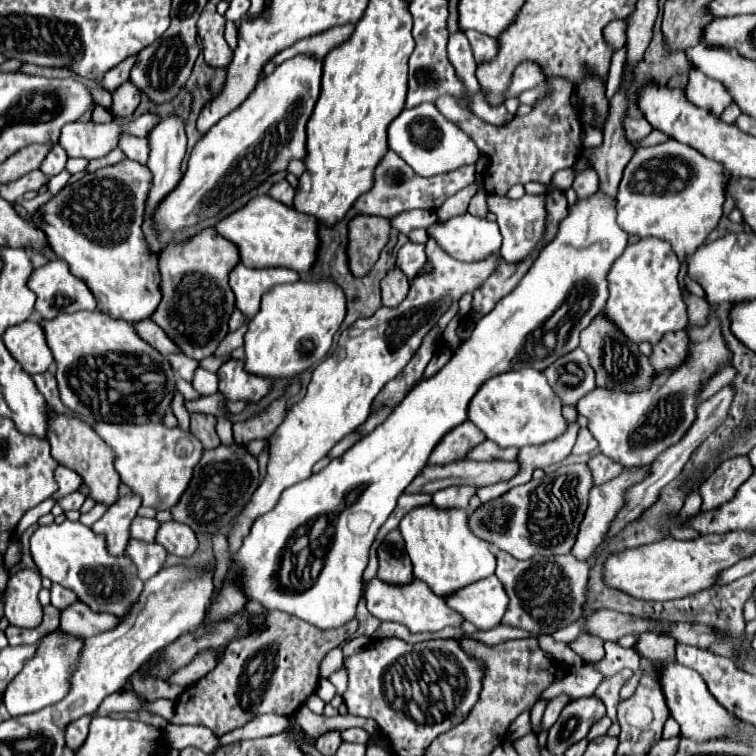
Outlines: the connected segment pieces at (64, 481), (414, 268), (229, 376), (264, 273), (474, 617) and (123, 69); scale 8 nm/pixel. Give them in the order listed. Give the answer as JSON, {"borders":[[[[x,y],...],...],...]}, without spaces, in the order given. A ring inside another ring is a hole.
{"borders":[[[[59,465],[59,467],[55,469],[55,479],[57,479],[57,483],[59,483],[59,491],[55,493],[55,497],[65,497],[67,493],[77,491],[79,485],[83,483],[83,479],[81,479],[77,473],[73,473],[73,469],[63,467],[63,465]]],[[[405,243],[399,253],[397,253],[397,263],[395,267],[401,269],[409,279],[413,279],[421,267],[427,263],[427,257],[425,257],[425,245],[419,245],[419,243]]],[[[229,359],[217,371],[219,375],[219,391],[229,401],[247,401],[257,403],[261,401],[271,389],[275,379],[257,377],[243,369],[243,363],[237,359]]],[[[237,265],[229,273],[229,285],[235,293],[235,307],[251,319],[259,311],[261,295],[281,283],[295,283],[299,279],[297,271],[285,267],[269,267],[269,269],[249,269],[245,265]]],[[[495,575],[457,589],[445,597],[449,609],[457,611],[465,621],[477,629],[493,629],[501,623],[507,609],[507,593]]],[[[129,57],[129,59],[121,61],[121,65],[113,67],[113,69],[111,69],[111,71],[109,71],[109,73],[103,77],[101,87],[103,87],[105,91],[113,93],[113,91],[115,91],[119,85],[123,85],[125,81],[129,81],[129,71],[131,71],[133,63],[135,63],[135,57]]]]}

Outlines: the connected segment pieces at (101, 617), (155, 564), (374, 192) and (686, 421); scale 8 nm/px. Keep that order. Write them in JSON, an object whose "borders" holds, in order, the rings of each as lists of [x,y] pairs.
{"borders":[[[[81,601],[61,611],[61,629],[77,639],[89,639],[103,631],[111,631],[115,625],[119,625],[119,621],[121,617],[113,617],[109,613],[93,613]]],[[[131,539],[127,545],[127,555],[135,561],[137,569],[139,569],[139,577],[143,581],[151,579],[155,573],[159,573],[159,569],[165,563],[165,547],[161,547],[159,543],[145,543],[139,539]]],[[[389,151],[381,165],[375,171],[375,185],[371,191],[367,191],[361,199],[357,199],[355,209],[365,215],[377,215],[377,217],[393,217],[403,211],[411,209],[439,209],[443,201],[463,187],[471,185],[475,181],[475,165],[469,165],[465,169],[455,169],[453,173],[445,175],[435,175],[435,177],[417,177],[397,153]]],[[[709,315],[709,323],[701,329],[687,327],[691,335],[691,355],[683,367],[661,373],[653,379],[653,385],[645,393],[613,393],[605,389],[593,389],[577,405],[579,415],[589,419],[589,431],[599,443],[601,453],[611,457],[625,469],[643,467],[653,463],[667,447],[681,441],[697,415],[697,393],[721,363],[729,359],[729,349],[721,341],[719,321]]]]}

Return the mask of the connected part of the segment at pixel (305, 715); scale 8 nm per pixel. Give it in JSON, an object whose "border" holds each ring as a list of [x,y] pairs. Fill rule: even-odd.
{"border":[[[301,707],[295,715],[295,723],[305,731],[307,737],[311,739],[319,739],[321,735],[329,733],[329,731],[343,731],[349,727],[363,727],[367,733],[375,733],[377,731],[377,723],[363,719],[363,717],[355,717],[355,715],[335,715],[335,717],[325,717],[325,715],[315,715],[313,711],[309,711],[307,707]]]}

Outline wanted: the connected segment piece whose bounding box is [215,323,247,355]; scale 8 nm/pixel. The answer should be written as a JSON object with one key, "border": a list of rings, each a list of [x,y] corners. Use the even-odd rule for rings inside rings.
{"border":[[[245,323],[245,325],[241,325],[237,331],[227,333],[227,337],[219,343],[219,347],[217,347],[215,355],[227,355],[227,353],[231,353],[233,349],[241,347],[241,345],[243,345],[243,335],[245,335],[245,331],[247,331],[247,323]]]}

